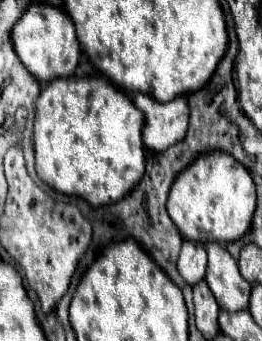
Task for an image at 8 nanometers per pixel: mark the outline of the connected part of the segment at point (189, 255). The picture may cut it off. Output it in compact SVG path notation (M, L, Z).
M185 239L183 247L181 247L181 255L179 255L177 267L179 267L179 273L183 275L183 279L191 287L201 283L205 279L205 267L207 267L205 247L201 243Z

